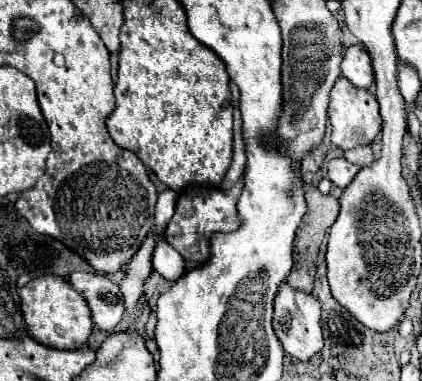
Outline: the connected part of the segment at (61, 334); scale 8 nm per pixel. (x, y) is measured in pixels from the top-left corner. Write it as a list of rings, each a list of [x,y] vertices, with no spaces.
[[[38,276],[20,288],[20,310],[26,322],[26,330],[36,342],[52,348],[82,348],[92,334],[92,316],[84,298],[60,276]]]

